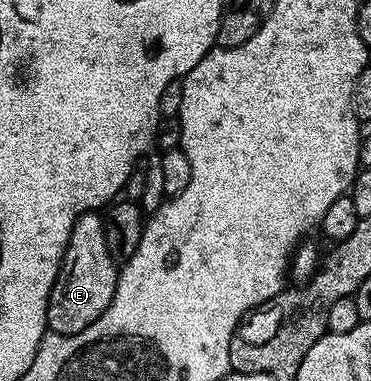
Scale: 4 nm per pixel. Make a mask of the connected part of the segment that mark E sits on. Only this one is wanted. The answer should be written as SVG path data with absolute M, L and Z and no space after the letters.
M99 211L82 214L70 230L64 261L48 299L47 331L57 336L73 336L93 324L110 306L116 293L117 261L106 246L104 216Z

